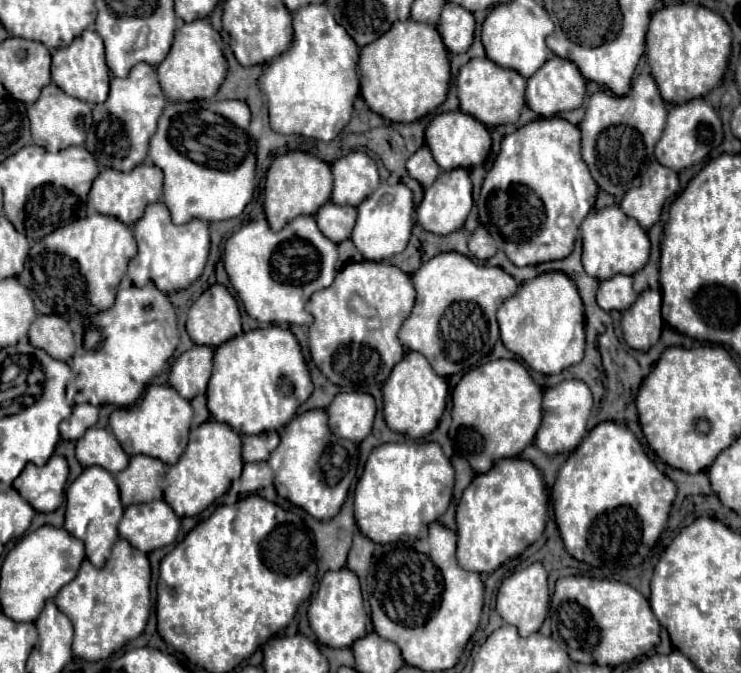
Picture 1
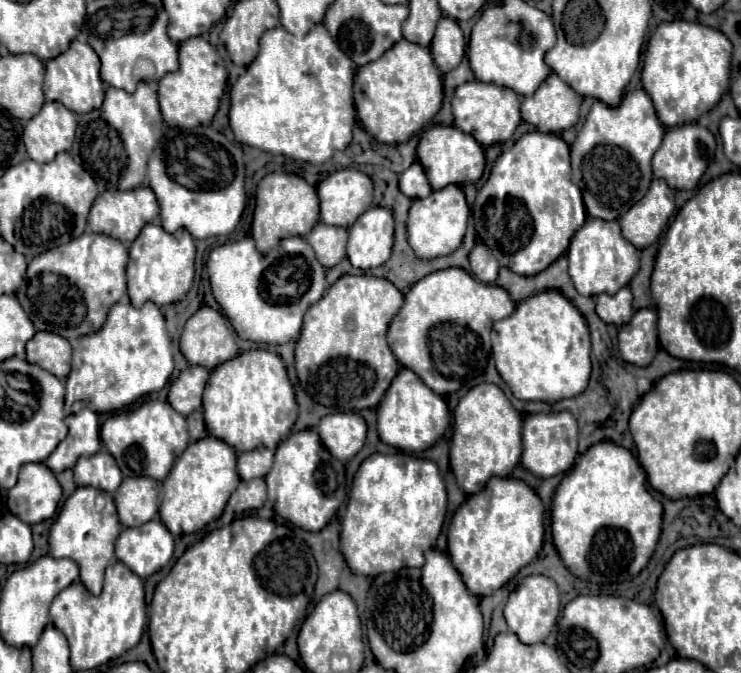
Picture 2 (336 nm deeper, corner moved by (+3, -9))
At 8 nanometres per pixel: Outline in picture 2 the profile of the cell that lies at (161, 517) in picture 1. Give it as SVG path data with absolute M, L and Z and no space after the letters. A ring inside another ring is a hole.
M158 518L144 526L124 528L116 540L116 558L140 578L148 578L164 568L170 562L172 552L174 538Z

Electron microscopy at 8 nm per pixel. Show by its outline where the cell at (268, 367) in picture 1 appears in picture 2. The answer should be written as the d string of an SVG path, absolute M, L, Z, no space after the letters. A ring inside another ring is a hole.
M248 350L220 364L204 388L204 422L208 434L228 442L236 452L268 446L276 450L298 416L298 404L284 360L270 350Z

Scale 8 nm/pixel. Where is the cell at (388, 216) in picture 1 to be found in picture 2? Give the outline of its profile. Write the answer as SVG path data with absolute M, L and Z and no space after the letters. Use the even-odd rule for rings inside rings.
M382 206L368 208L350 228L348 260L354 268L368 270L382 266L394 244L394 218L392 210Z

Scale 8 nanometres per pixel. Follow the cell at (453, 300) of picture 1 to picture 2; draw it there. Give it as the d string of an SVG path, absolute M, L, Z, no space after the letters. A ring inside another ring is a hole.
M444 268L424 276L406 292L404 306L390 324L388 344L402 366L414 370L436 394L446 396L450 392L456 392L470 378L480 376L486 370L490 358L492 324L510 316L514 308L516 302L502 286L482 284L462 268Z

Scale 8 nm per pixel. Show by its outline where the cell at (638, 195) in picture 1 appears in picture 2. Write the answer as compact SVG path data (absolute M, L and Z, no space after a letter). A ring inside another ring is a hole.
M654 178L648 194L620 218L622 234L638 250L642 250L658 240L672 212L674 190L662 178Z

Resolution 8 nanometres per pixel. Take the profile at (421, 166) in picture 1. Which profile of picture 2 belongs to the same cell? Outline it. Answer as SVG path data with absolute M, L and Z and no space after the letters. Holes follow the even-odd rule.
M414 162L408 170L400 174L400 192L408 194L410 198L426 198L432 192L432 186L428 186L428 178L424 174L424 168Z

